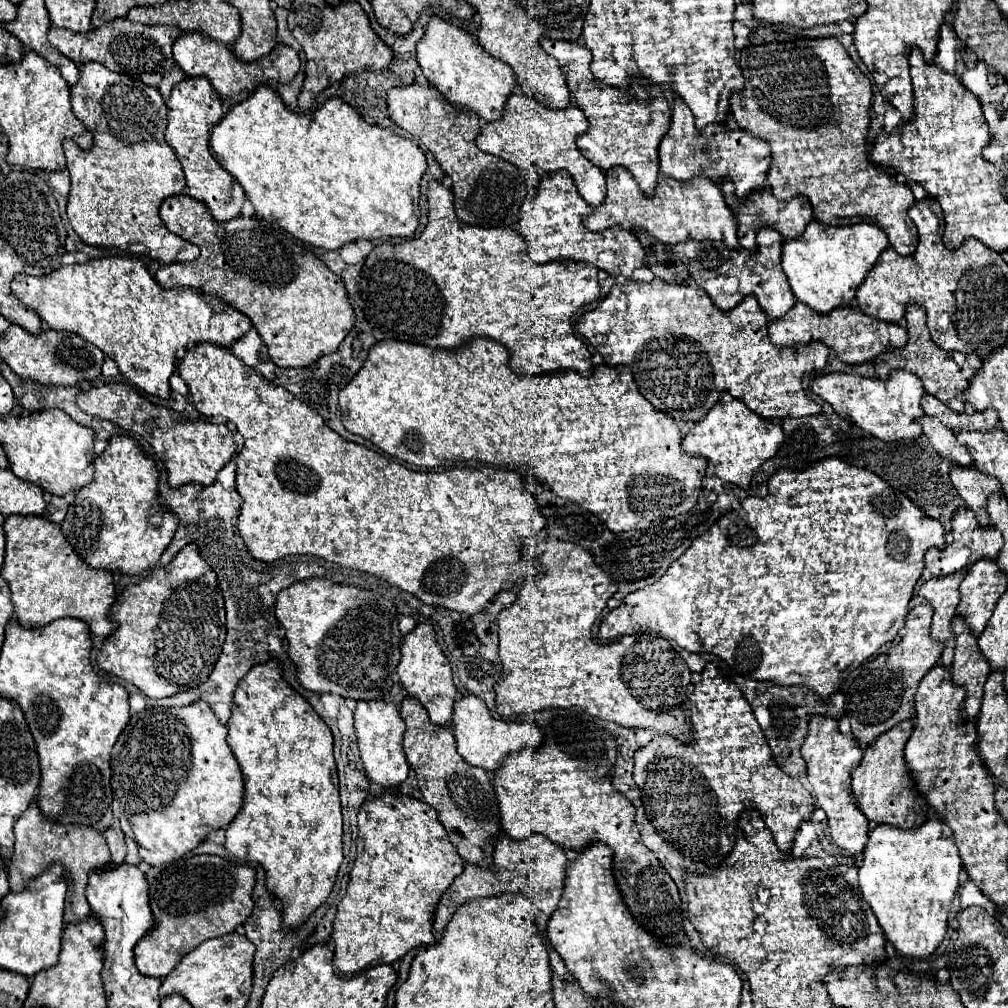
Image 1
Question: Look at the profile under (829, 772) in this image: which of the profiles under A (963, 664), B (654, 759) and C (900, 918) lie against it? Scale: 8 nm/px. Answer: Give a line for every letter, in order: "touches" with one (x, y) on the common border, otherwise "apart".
A: apart
B: touches (813, 796)
C: touches (868, 840)

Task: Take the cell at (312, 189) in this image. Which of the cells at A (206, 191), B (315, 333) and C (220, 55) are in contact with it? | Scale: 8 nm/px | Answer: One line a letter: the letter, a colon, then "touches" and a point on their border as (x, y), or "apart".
A: touches (219, 162)
B: touches (283, 229)
C: touches (251, 94)

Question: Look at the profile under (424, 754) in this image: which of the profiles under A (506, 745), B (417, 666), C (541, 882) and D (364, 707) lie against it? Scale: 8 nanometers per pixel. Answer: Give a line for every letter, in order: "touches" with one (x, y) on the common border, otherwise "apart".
A: touches (464, 758)
B: touches (426, 712)
C: touches (492, 858)
D: touches (403, 738)

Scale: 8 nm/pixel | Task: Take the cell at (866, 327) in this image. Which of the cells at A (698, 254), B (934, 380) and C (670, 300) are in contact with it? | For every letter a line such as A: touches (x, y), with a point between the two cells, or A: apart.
A: touches (785, 314)
B: touches (898, 347)
C: touches (792, 346)

